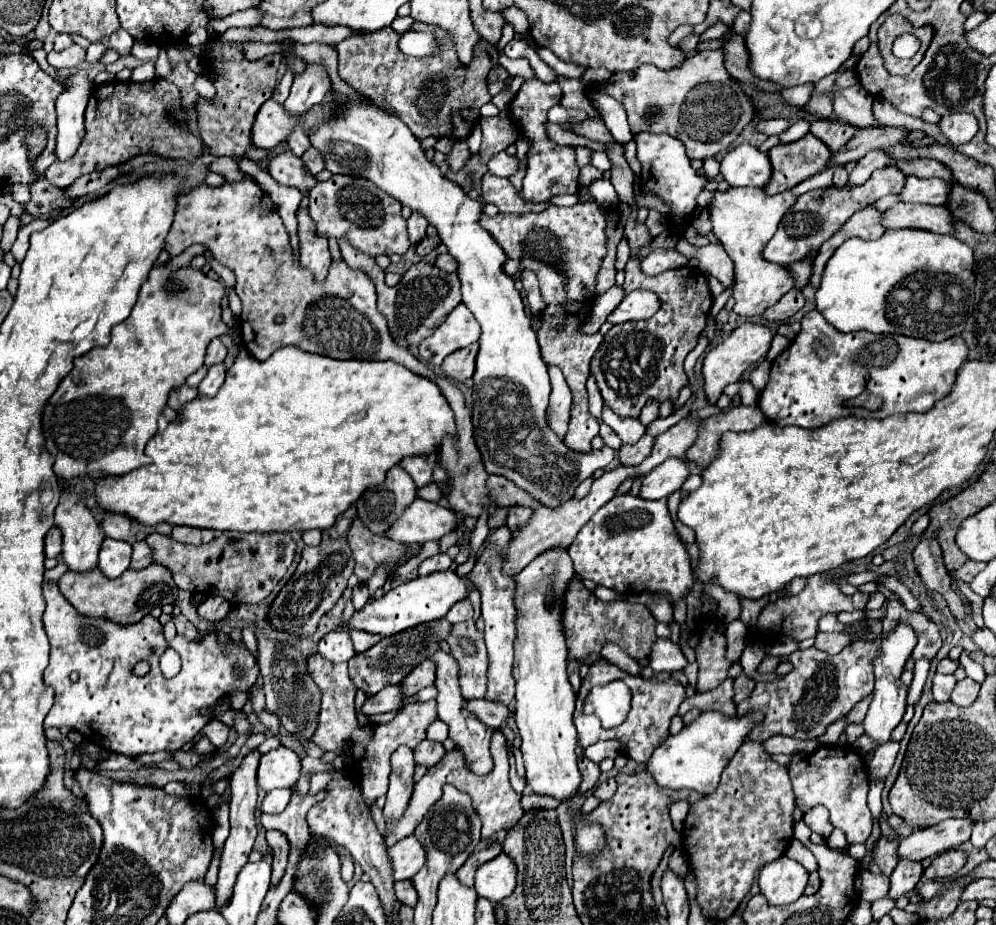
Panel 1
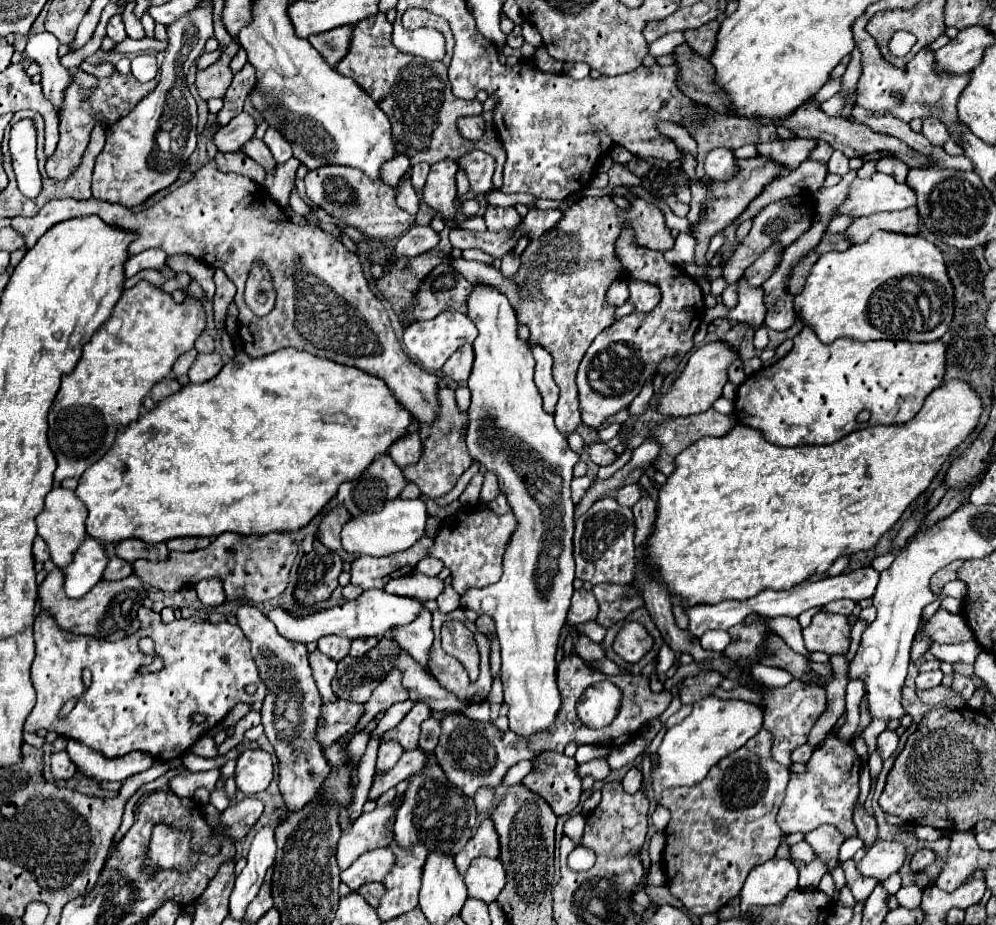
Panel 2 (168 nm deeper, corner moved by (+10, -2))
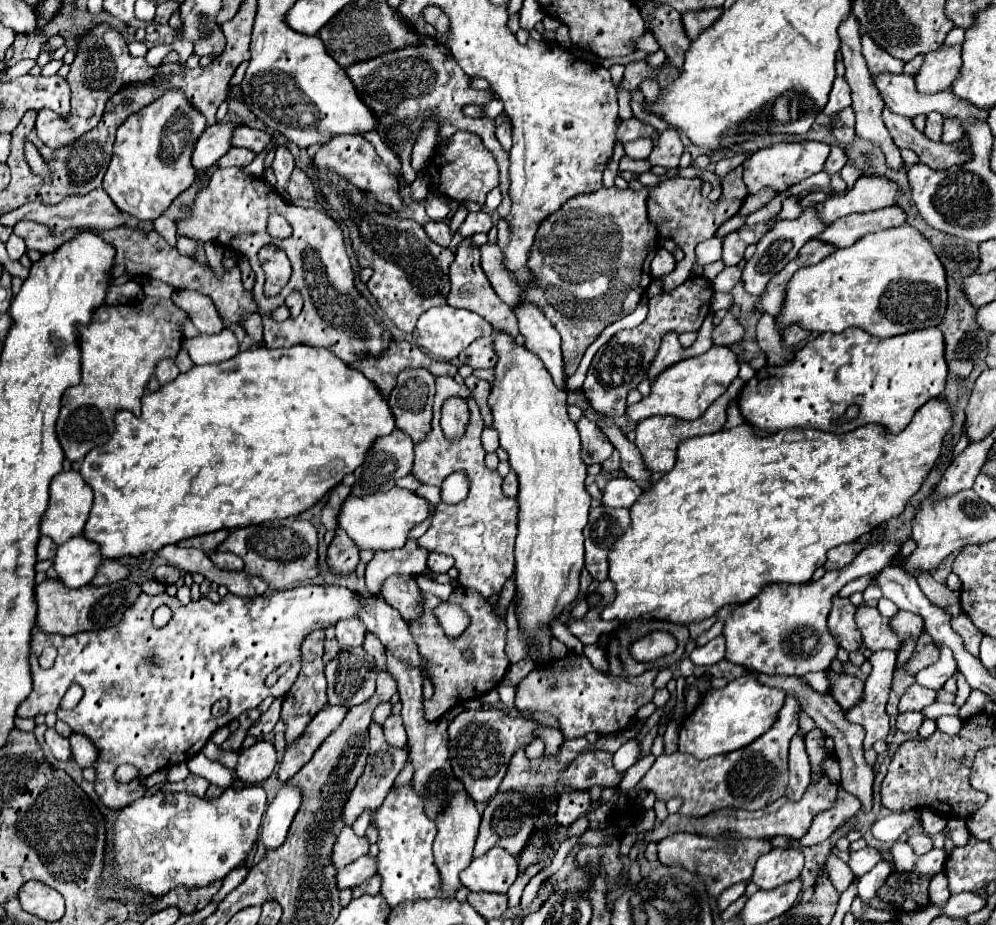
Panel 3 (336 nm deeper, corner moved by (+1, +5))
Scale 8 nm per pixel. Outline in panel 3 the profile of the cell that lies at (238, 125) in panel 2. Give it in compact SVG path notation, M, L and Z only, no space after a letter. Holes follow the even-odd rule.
M230 122L208 126L206 132L202 132L202 136L198 138L198 144L194 144L192 166L196 170L214 166L230 150L232 132L234 132L234 124Z

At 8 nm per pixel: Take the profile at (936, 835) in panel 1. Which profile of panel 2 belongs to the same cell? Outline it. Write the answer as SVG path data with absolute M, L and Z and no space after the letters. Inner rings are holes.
M877 841L857 863L857 869L877 881L885 881L889 875L899 873L905 859L907 849L901 841Z

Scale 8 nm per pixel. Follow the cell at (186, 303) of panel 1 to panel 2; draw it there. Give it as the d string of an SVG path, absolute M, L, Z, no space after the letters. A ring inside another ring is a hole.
M139 281L135 287L123 293L121 301L117 303L113 317L123 319L123 329L119 335L107 333L105 327L101 327L91 341L83 347L83 355L77 363L77 367L63 377L61 389L57 391L53 399L53 407L49 409L49 447L57 459L55 469L55 481L63 481L69 477L79 479L83 471L93 465L97 459L101 459L115 443L115 421L121 425L137 421L139 409L143 405L143 399L151 393L151 387L171 375L171 369L179 355L193 349L195 339L205 331L205 309L201 299L193 295L185 295L183 303L173 303L173 295L161 291L157 285L151 285L149 281Z

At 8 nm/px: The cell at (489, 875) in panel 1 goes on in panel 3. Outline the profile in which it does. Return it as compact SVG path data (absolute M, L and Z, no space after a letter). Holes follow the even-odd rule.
M494 846L490 852L486 852L480 858L474 858L468 868L460 872L460 882L470 890L470 892L508 892L512 882L518 876L518 862L514 856L510 856L504 848Z

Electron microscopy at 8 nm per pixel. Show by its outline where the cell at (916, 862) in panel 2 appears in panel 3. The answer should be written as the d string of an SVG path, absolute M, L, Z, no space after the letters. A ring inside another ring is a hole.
M912 834L912 836L908 838L908 844L912 846L912 850L914 850L916 854L926 854L926 852L932 850L932 840L930 840L926 834Z

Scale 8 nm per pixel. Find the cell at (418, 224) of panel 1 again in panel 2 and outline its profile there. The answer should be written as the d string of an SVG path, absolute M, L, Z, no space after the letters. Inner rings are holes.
M407 181L399 187L399 193L397 193L397 205L407 211L409 215L417 215L419 213L419 207L421 207L421 199L419 195L415 193L413 185Z

